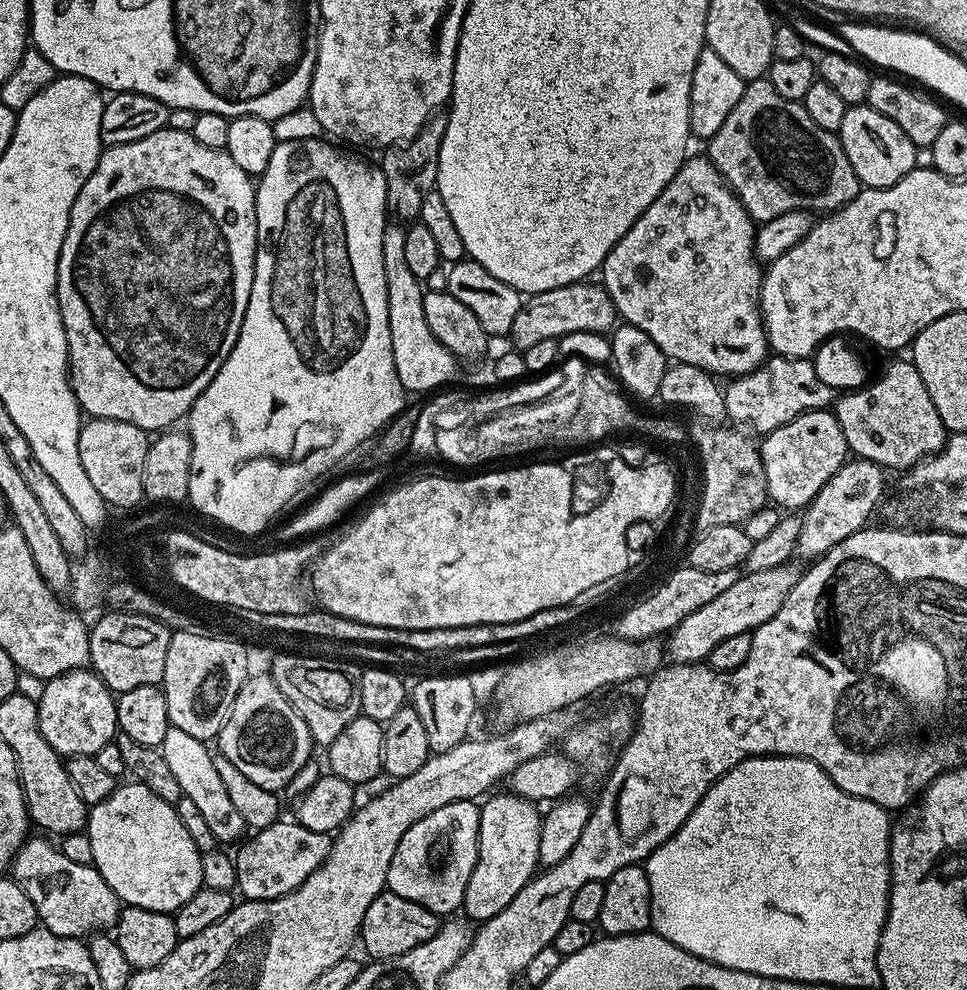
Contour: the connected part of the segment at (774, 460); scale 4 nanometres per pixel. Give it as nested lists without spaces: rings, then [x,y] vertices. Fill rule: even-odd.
[[[832,410],[803,412],[798,418],[786,422],[786,426],[778,426],[767,433],[759,441],[758,447],[767,499],[780,510],[807,508],[818,490],[822,490],[822,486],[826,486],[826,482],[838,474],[850,456],[846,434],[842,434],[842,426],[838,426],[836,413]]]

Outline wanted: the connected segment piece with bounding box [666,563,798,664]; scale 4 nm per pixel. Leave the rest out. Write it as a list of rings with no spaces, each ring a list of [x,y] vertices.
[[[786,563],[782,566],[774,566],[770,570],[747,571],[745,574],[737,575],[734,586],[728,587],[723,594],[718,594],[718,598],[713,598],[707,606],[702,606],[702,610],[694,610],[694,614],[686,614],[686,618],[682,618],[682,622],[678,622],[678,626],[672,629],[667,637],[667,640],[669,639],[668,648],[666,644],[667,655],[669,652],[672,655],[669,657],[677,664],[699,664],[707,661],[710,650],[714,650],[714,646],[718,646],[718,642],[722,642],[734,634],[753,633],[758,626],[762,626],[762,622],[770,622],[770,618],[774,618],[774,614],[778,614],[778,610],[786,602],[789,590],[797,582],[798,572],[795,572],[792,567],[791,563]]]

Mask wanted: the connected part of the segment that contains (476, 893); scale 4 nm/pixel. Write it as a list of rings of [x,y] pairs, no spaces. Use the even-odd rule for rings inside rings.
[[[489,795],[479,805],[478,858],[474,874],[470,874],[470,882],[466,882],[462,905],[462,912],[465,912],[463,915],[469,921],[483,922],[494,918],[494,914],[502,914],[502,910],[506,910],[506,906],[514,902],[518,890],[522,890],[522,886],[526,886],[538,872],[541,809],[536,809],[539,807],[533,801],[521,796],[496,795]]]

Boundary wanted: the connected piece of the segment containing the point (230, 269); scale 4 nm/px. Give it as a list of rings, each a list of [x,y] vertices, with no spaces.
[[[170,127],[158,130],[154,134],[146,134],[146,138],[138,138],[138,142],[126,142],[125,144],[114,144],[105,147],[98,158],[98,166],[94,166],[94,174],[90,174],[90,178],[86,178],[86,186],[82,186],[82,190],[78,190],[78,198],[74,198],[66,238],[62,242],[62,250],[58,258],[58,274],[56,275],[56,297],[58,298],[58,306],[60,307],[66,338],[68,339],[68,367],[72,381],[72,392],[76,396],[76,401],[80,404],[81,409],[89,417],[130,422],[134,426],[144,429],[145,432],[168,430],[175,425],[172,424],[175,420],[183,421],[187,417],[188,411],[194,406],[198,394],[202,394],[202,390],[206,390],[206,386],[212,381],[214,374],[218,374],[222,362],[226,362],[230,350],[234,350],[234,342],[238,342],[238,334],[242,330],[242,318],[246,314],[246,306],[250,302],[250,290],[254,286],[255,265],[256,184],[253,177],[249,176],[246,170],[242,170],[242,166],[238,166],[238,162],[234,162],[234,158],[230,158],[230,154],[225,149],[210,150],[210,146],[202,146],[202,142],[194,139],[191,132],[174,130]]]

